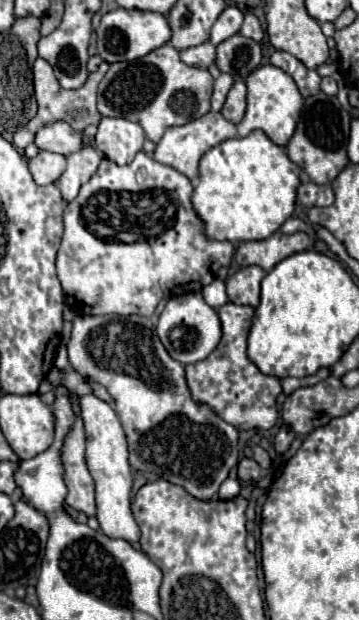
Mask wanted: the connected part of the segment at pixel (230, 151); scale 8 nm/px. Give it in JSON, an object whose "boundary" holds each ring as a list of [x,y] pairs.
{"boundary":[[[261,130],[251,132],[245,138],[231,138],[211,148],[199,162],[199,182],[191,196],[193,210],[203,222],[205,236],[209,240],[227,242],[251,242],[269,238],[295,210],[295,192],[299,186],[299,168],[289,160],[283,148],[273,144]]]}

